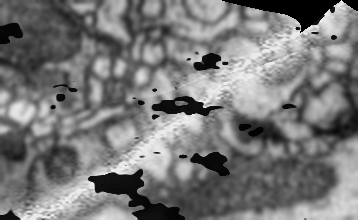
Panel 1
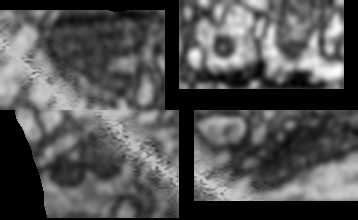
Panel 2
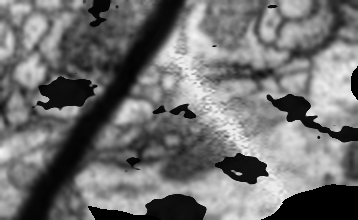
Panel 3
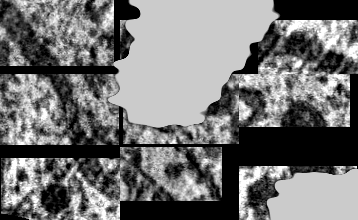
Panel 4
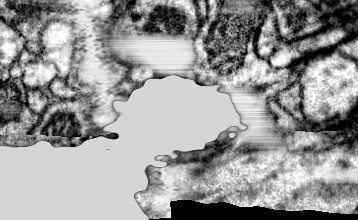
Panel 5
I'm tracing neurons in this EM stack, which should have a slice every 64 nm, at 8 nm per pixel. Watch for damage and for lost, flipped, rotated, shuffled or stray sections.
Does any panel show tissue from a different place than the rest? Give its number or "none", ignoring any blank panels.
4

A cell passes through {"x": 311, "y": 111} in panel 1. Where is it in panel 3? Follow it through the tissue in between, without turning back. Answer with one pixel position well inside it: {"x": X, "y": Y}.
{"x": 295, "y": 37}

